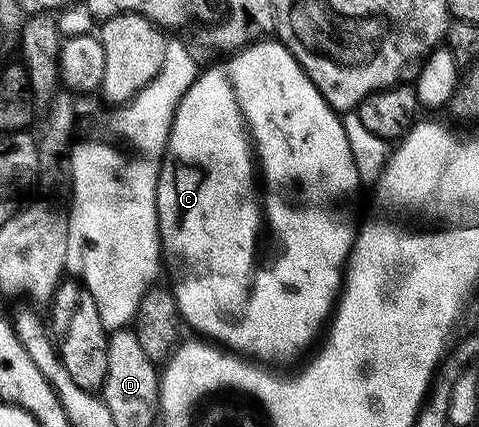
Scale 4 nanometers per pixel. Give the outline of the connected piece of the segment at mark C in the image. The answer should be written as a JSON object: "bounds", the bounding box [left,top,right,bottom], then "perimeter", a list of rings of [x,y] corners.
{"bounds":[157,40,362,364],"perimeter":[[[258,40],[244,50],[238,50],[224,60],[217,61],[221,62],[206,70],[204,67],[191,88],[187,88],[183,100],[179,100],[169,129],[169,142],[165,145],[165,156],[161,160],[157,181],[157,230],[161,234],[163,266],[167,274],[169,270],[168,285],[175,296],[182,323],[197,333],[194,335],[261,364],[289,362],[304,352],[305,345],[317,333],[322,333],[327,319],[335,309],[343,285],[343,271],[355,237],[353,214],[345,207],[345,201],[362,183],[347,142],[342,115],[330,108],[327,100],[323,100],[319,88],[311,84],[295,56],[291,56],[291,52],[280,40]]]}

